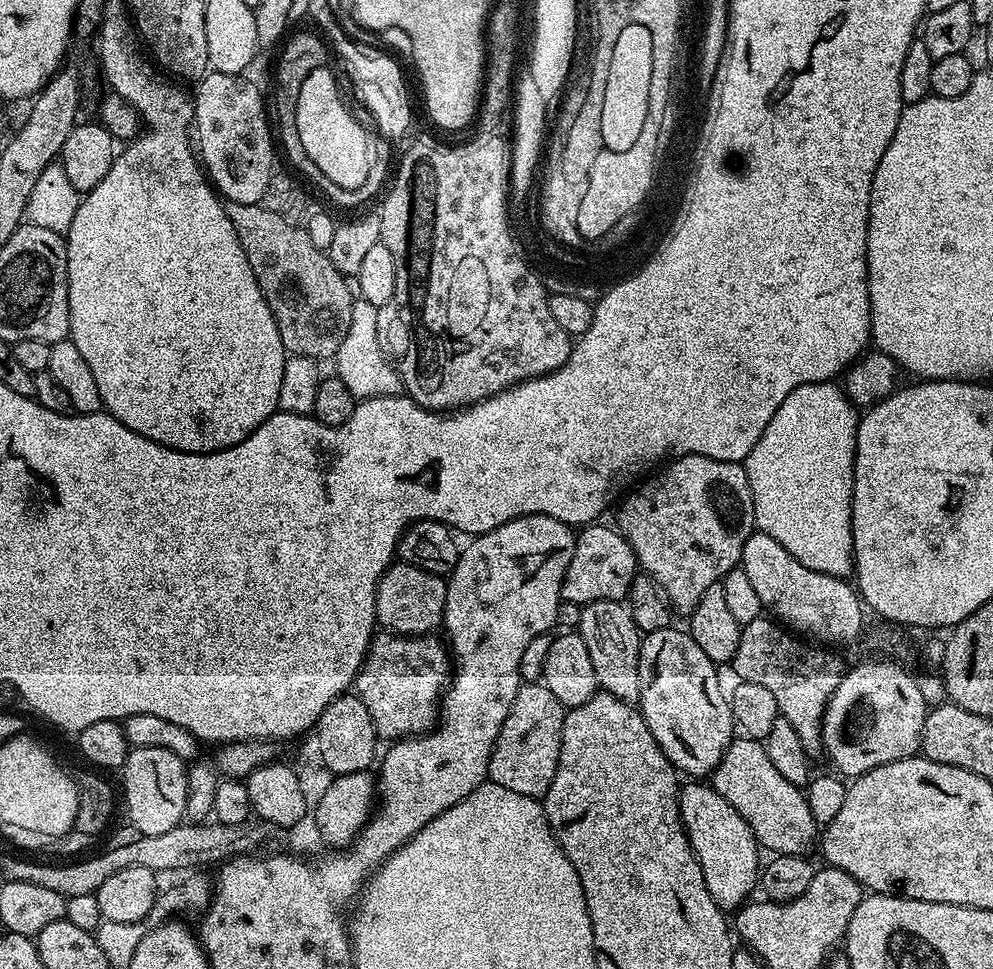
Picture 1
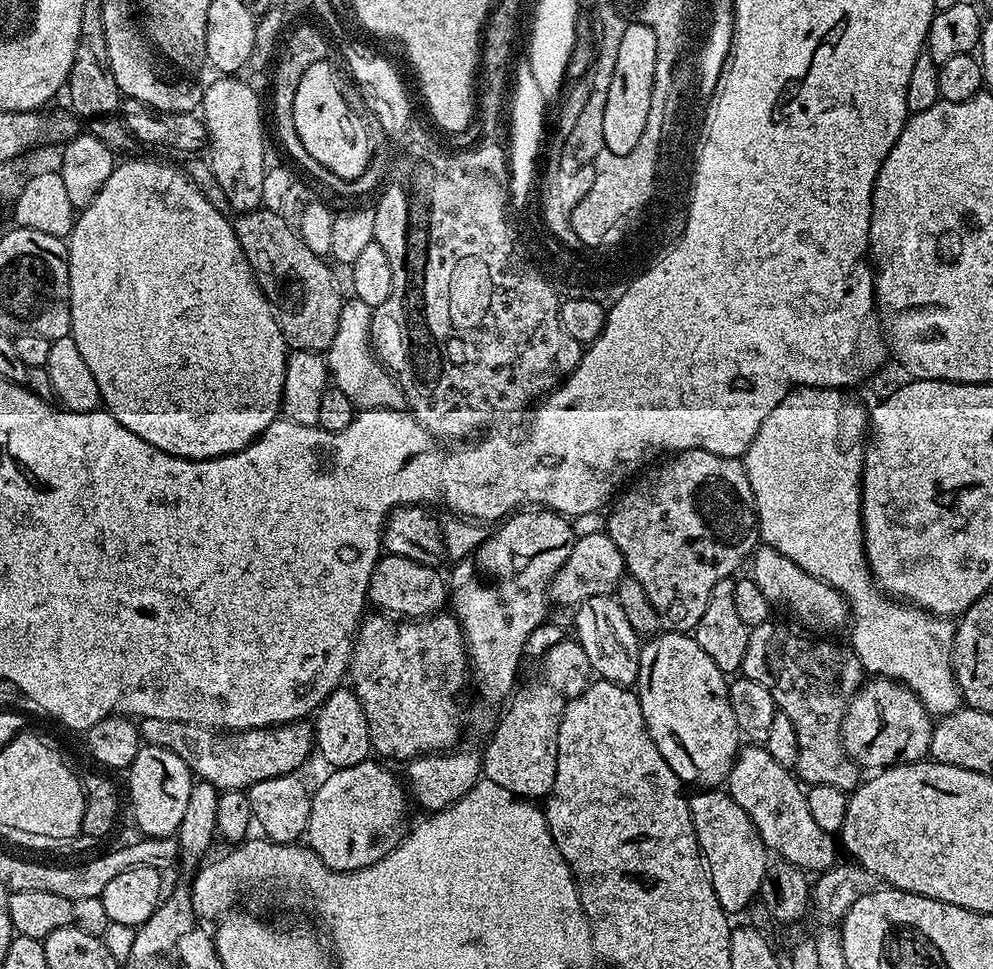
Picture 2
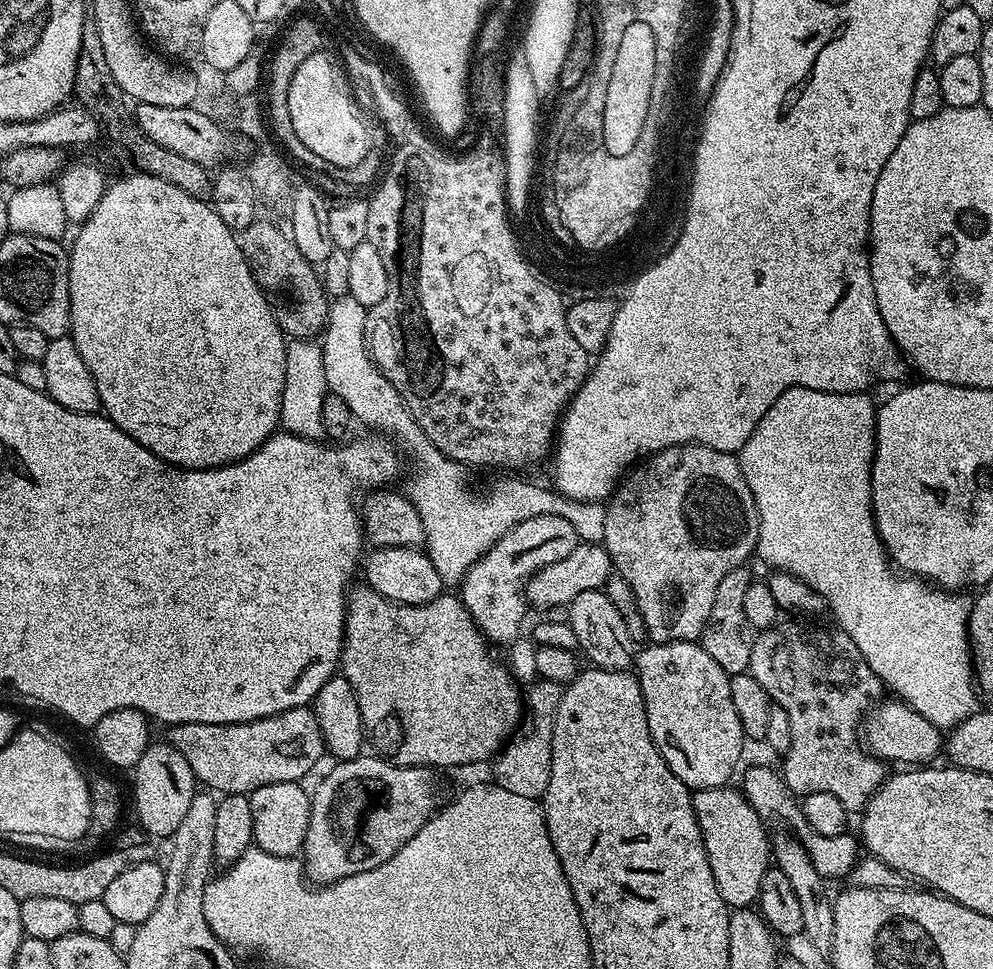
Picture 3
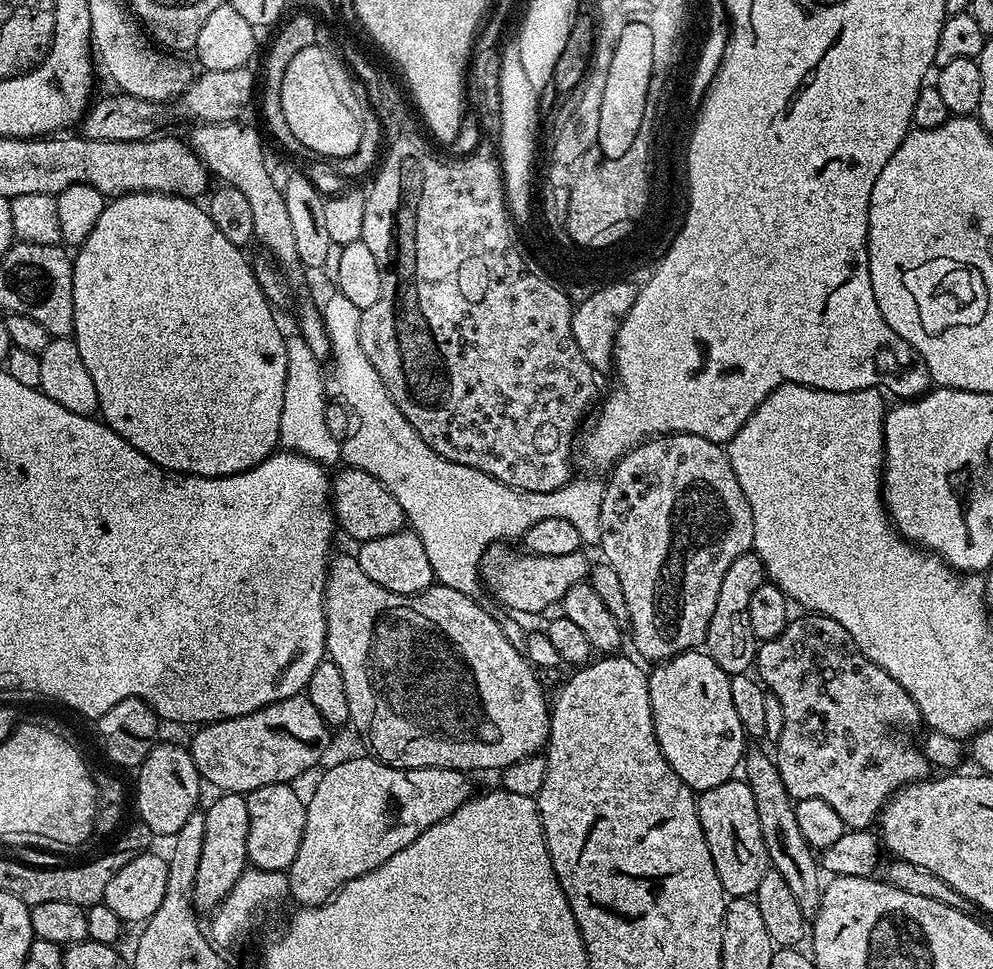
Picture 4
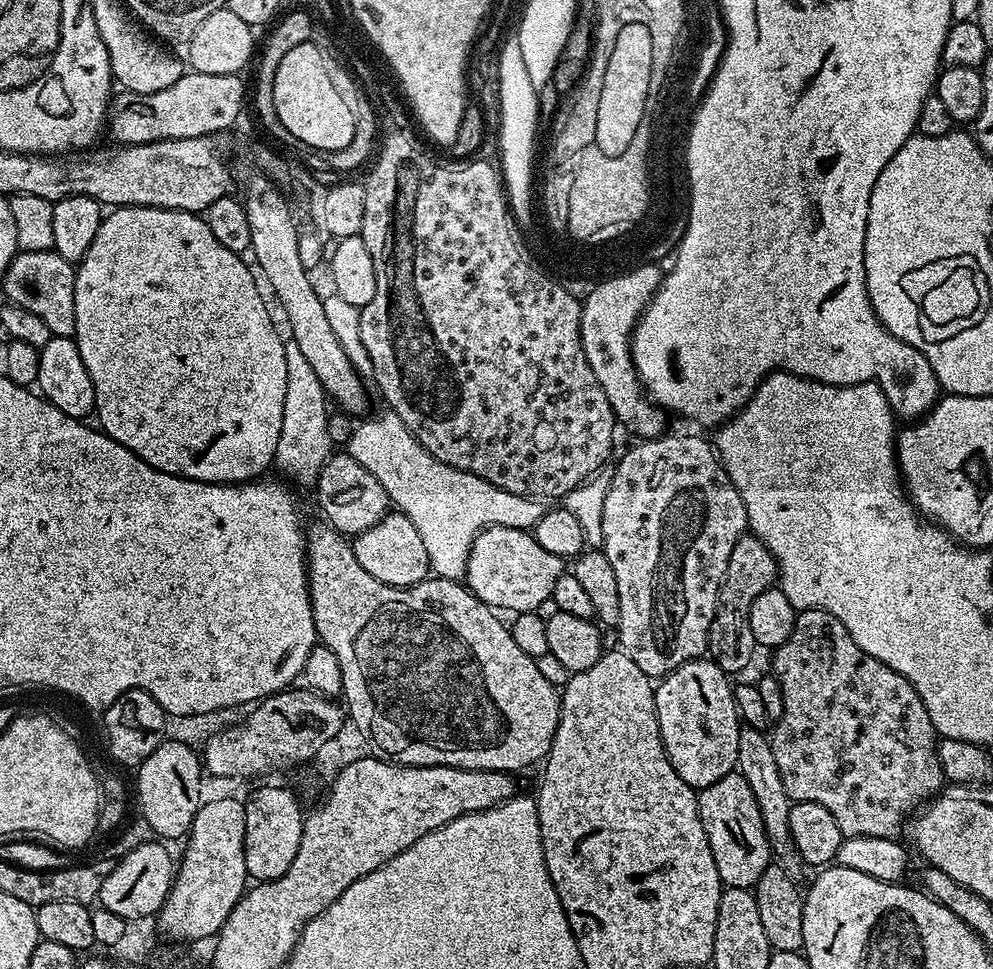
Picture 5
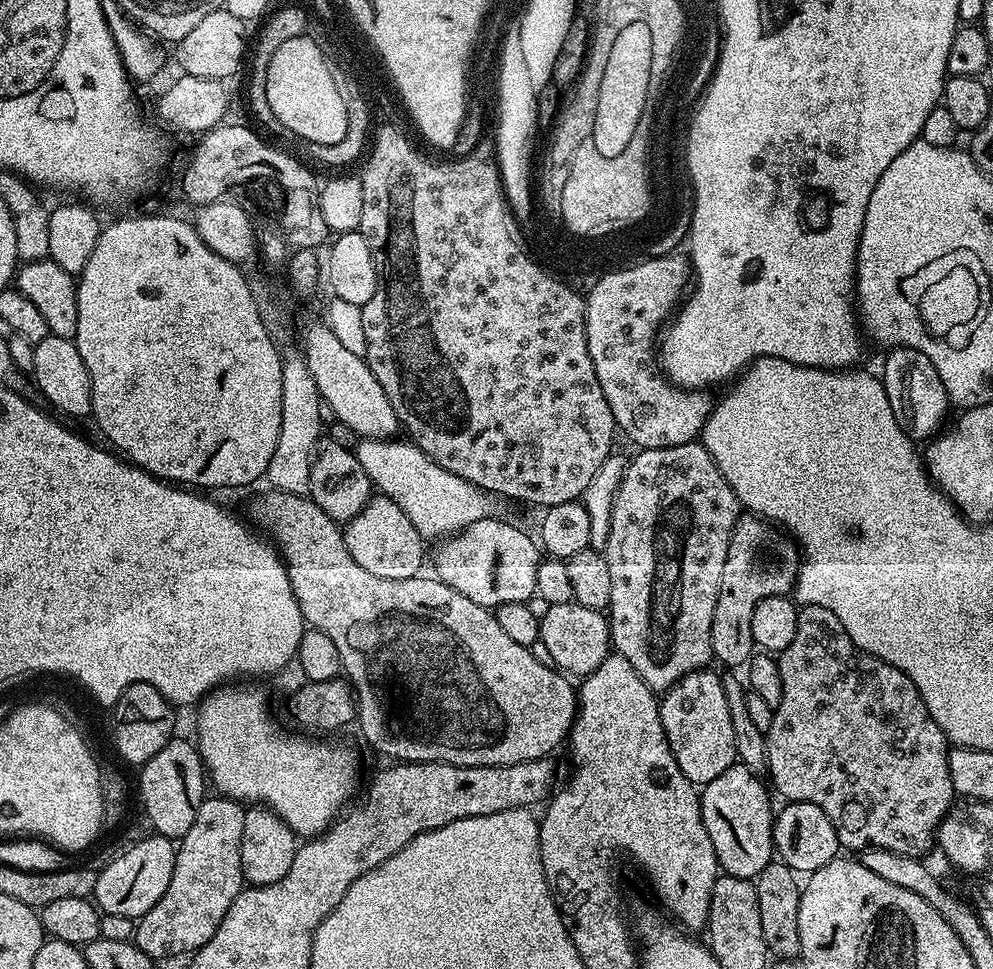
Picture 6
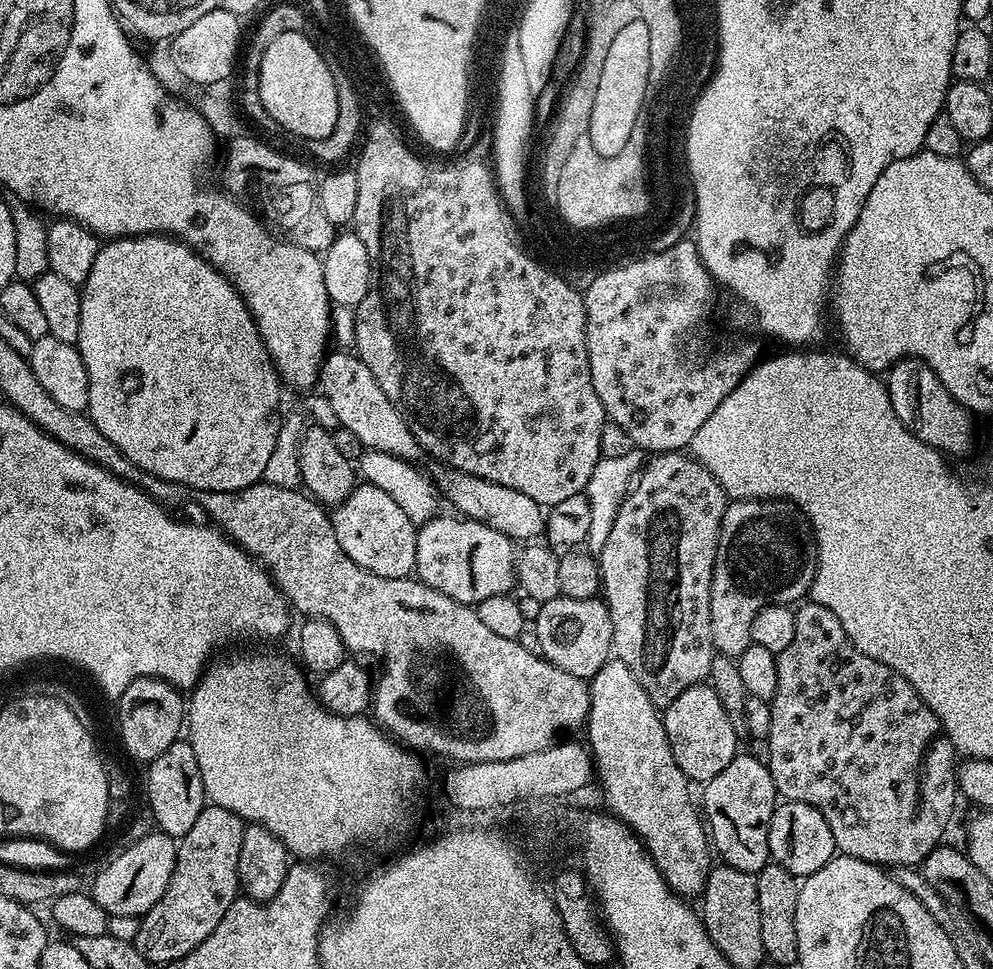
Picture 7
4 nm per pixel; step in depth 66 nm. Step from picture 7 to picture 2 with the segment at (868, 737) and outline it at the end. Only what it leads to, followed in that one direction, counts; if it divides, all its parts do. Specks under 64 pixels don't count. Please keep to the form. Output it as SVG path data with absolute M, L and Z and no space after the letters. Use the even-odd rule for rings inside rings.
M775 622L759 624L751 629L740 672L743 679L766 686L778 711L786 714L794 725L798 734L795 775L805 785L838 786L838 790L851 794L862 783L862 769L844 752L840 742L840 724L844 721L844 712L852 695L865 683L864 667L847 643L831 644L828 641L831 639L809 638L796 632Z

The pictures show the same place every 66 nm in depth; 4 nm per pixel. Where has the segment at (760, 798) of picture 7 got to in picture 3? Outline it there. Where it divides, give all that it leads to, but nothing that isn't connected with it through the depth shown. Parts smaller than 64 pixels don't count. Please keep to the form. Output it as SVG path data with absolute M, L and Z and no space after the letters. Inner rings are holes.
M732 787L693 791L692 805L722 902L735 910L752 908L760 899L762 878L770 866L770 836L764 833L765 821L750 806L743 791Z

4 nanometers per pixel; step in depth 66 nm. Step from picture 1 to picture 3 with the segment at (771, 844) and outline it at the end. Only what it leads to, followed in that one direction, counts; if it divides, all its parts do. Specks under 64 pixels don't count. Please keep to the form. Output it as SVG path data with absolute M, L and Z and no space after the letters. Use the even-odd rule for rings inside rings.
M772 768L750 769L744 776L742 791L750 802L750 806L754 806L754 810L760 815L761 820L765 822L781 820L786 827L793 828L793 830L788 830L791 830L795 839L800 841L801 847L810 856L810 862L814 862L814 870L818 870L818 874L824 877L825 881L832 882L839 876L851 877L852 867L856 865L858 859L858 853L856 853L857 837L848 832L843 832L837 836L823 836L815 832L806 822L803 807L798 803L797 797L789 792L788 787L784 785L783 775L777 769L776 772Z

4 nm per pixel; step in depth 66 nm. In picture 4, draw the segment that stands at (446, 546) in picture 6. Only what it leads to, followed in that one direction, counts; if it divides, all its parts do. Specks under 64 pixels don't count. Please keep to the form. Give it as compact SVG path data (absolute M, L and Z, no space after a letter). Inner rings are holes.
M507 543L492 544L484 551L480 560L480 574L483 583L505 604L516 612L539 614L550 606L550 602L563 600L570 586L587 581L590 560L577 550L557 556L534 556L527 551L511 552Z

